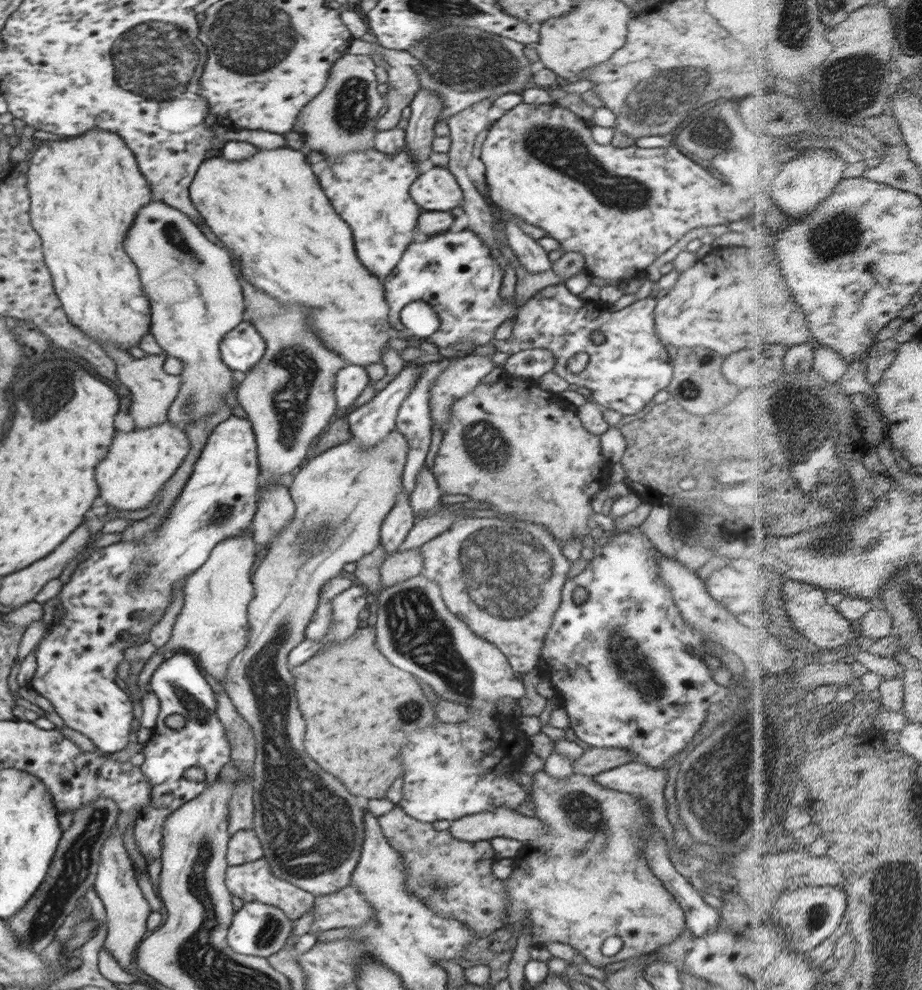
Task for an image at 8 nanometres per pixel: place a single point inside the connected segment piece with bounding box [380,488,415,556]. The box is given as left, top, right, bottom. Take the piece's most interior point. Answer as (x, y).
(398, 522)

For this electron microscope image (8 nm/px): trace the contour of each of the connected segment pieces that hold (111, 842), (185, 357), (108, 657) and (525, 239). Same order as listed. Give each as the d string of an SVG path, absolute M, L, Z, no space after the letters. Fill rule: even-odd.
M121 809L118 810L114 827L110 828L108 837L104 838L102 846L99 846L99 867L96 871L93 887L107 912L108 934L103 946L112 954L120 968L126 972L129 971L132 952L139 947L140 942L143 940L142 936L149 933L148 929L146 929L146 920L148 920L148 915L151 913L150 904L145 900L138 887L135 878L136 871L123 844L123 834L126 827L133 821L135 819L132 814Z
M151 200L136 213L132 226L125 236L128 256L138 266L144 292L151 304L151 333L166 352L167 357L178 359L184 371L180 373L180 393L170 404L168 421L186 430L194 421L200 422L227 402L230 390L237 386L239 376L221 360L220 342L228 332L245 320L246 305L243 290L230 252L216 241L208 240L201 228L183 212Z
M232 415L210 431L190 479L157 530L142 540L121 540L96 548L91 557L78 565L70 581L59 592L66 615L35 647L37 667L29 686L50 701L55 712L64 720L65 726L90 738L98 751L114 753L129 744L129 734L135 718L132 701L114 681L116 667L124 660L124 650L131 646L127 640L142 635L148 640L149 630L161 620L171 603L178 580L198 570L219 542L252 533L250 526L257 511L259 475L252 421ZM137 613L140 619L133 618Z
M513 216L507 217L504 221L504 232L506 232L508 246L526 272L538 274L551 268L548 252L536 242L535 238L528 236L518 222L516 224Z

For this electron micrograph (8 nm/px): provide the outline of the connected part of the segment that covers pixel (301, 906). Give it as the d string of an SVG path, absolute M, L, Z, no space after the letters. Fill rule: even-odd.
M264 858L239 866L229 866L225 873L225 884L232 896L244 902L260 902L275 906L283 910L292 920L297 920L308 913L314 904L314 895L291 884L277 873L273 873Z

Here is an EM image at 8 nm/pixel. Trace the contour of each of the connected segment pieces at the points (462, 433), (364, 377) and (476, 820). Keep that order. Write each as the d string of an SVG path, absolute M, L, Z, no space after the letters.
M504 370L496 383L480 384L468 396L456 400L432 472L444 494L464 494L476 502L490 504L494 512L541 524L562 546L567 540L583 540L590 533L588 522L595 515L590 502L607 482L610 463L601 453L601 438L584 428L576 416L577 409L559 395L540 389L538 383L522 381Z
M346 365L336 373L336 408L353 406L356 398L371 383L369 376L362 366Z
M498 807L490 812L467 815L452 821L448 830L453 838L476 843L497 837L510 838L519 844L536 841L546 835L544 824L534 817L523 816L509 808Z

